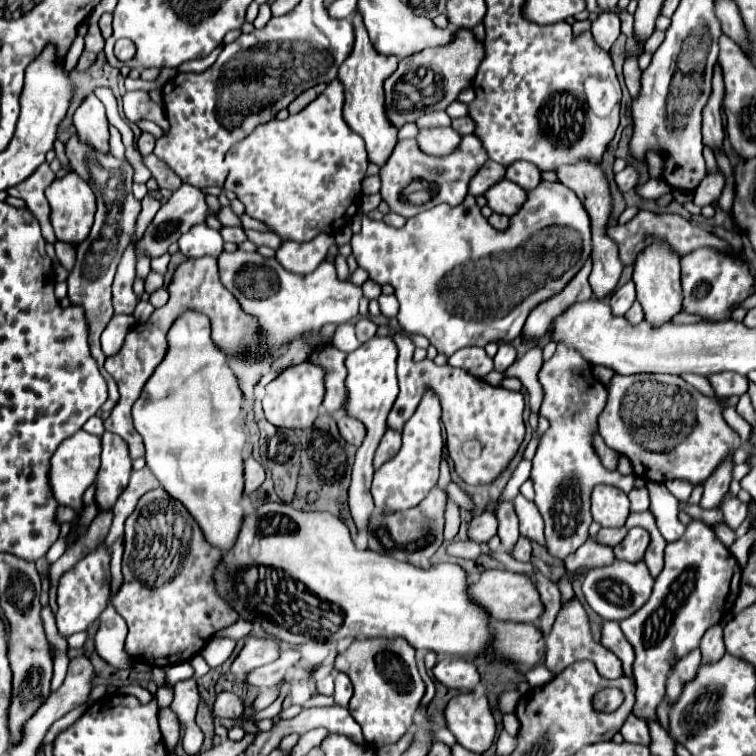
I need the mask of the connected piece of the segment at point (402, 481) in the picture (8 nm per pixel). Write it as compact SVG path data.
M431 391L425 393L415 415L405 423L401 433L403 433L403 445L399 453L391 461L383 463L373 477L371 495L375 499L375 507L381 513L393 513L393 511L417 507L417 503L421 503L421 499L425 499L425 495L437 485L441 449L443 449L441 405Z

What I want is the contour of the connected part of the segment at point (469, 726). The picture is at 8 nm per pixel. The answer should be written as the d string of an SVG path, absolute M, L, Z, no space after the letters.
M471 691L455 695L445 709L445 721L457 737L457 743L465 749L473 753L485 753L491 749L497 723L483 693Z

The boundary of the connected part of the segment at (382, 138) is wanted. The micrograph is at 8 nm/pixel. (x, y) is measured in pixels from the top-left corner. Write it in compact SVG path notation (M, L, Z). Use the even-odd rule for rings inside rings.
M359 15L353 17L353 27L355 27L355 45L351 55L345 59L345 63L339 69L339 79L345 85L345 105L343 105L343 117L351 131L355 131L359 137L365 141L367 157L371 163L383 167L397 143L397 131L389 119L385 119L385 93L383 93L383 83L385 79L397 69L397 57L387 57L381 55L373 49L369 35L365 31L363 19Z

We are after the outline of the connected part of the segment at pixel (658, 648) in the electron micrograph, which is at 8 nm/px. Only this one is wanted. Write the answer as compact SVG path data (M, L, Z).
M689 521L683 537L667 543L665 567L655 579L655 591L651 599L637 613L621 621L621 629L635 649L635 717L657 721L657 707L665 697L669 671L681 657L699 647L699 641L709 627L717 625L723 615L731 611L739 595L739 573L741 567L737 559L733 559L731 551L703 521Z

